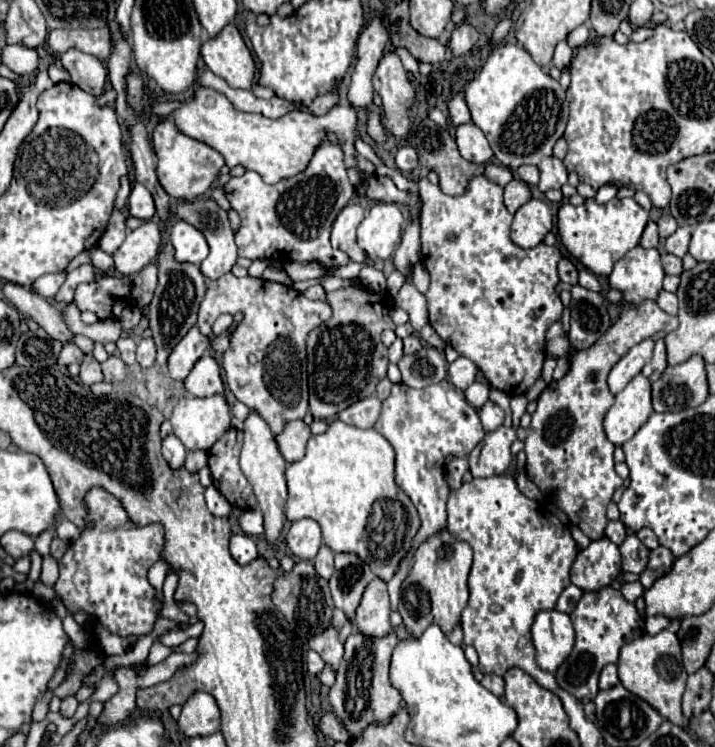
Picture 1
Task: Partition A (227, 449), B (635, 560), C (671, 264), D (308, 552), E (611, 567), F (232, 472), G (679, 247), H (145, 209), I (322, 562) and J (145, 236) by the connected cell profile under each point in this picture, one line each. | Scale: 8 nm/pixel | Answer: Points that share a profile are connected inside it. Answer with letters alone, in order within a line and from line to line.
A F
B
C
D
E
G
H
I
J

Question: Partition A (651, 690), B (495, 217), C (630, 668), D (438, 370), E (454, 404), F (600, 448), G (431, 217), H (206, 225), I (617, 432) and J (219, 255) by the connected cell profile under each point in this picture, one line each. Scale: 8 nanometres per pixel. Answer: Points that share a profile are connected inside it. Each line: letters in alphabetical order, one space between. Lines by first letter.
A C
B G
D
E
F
H J
I

